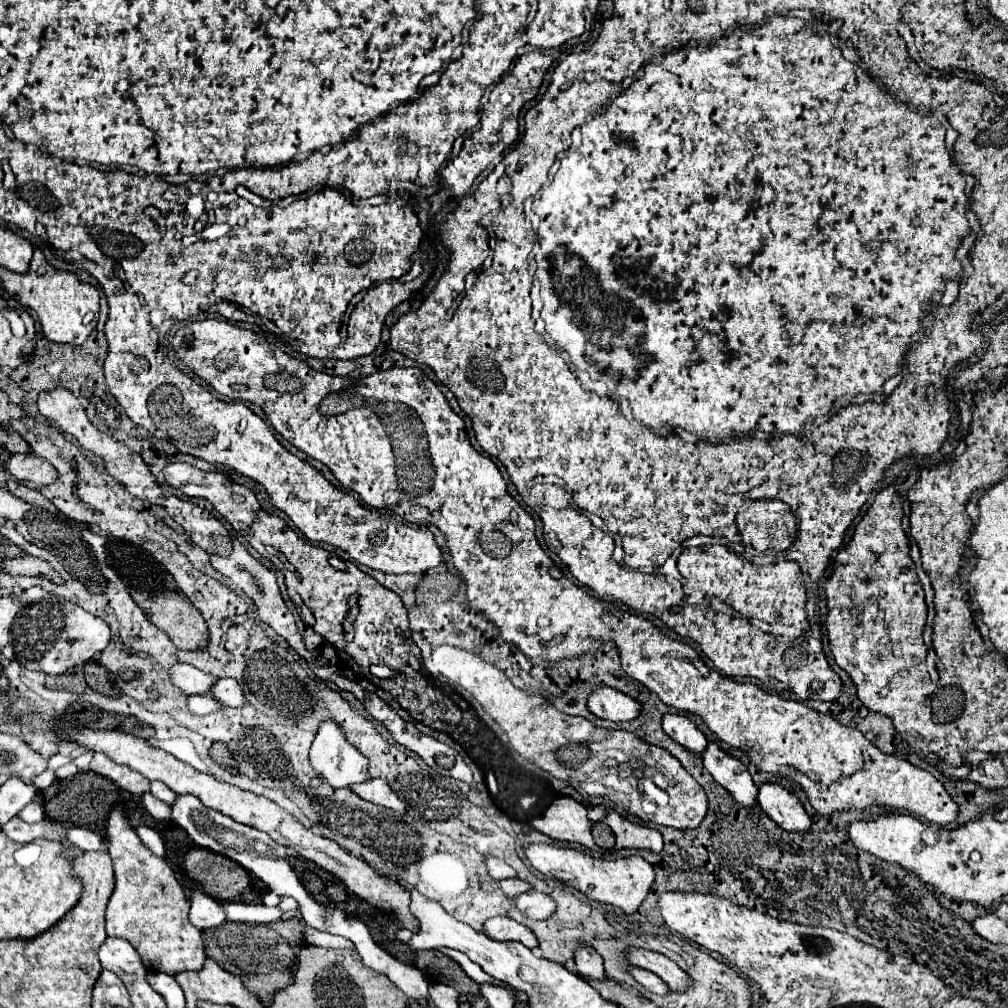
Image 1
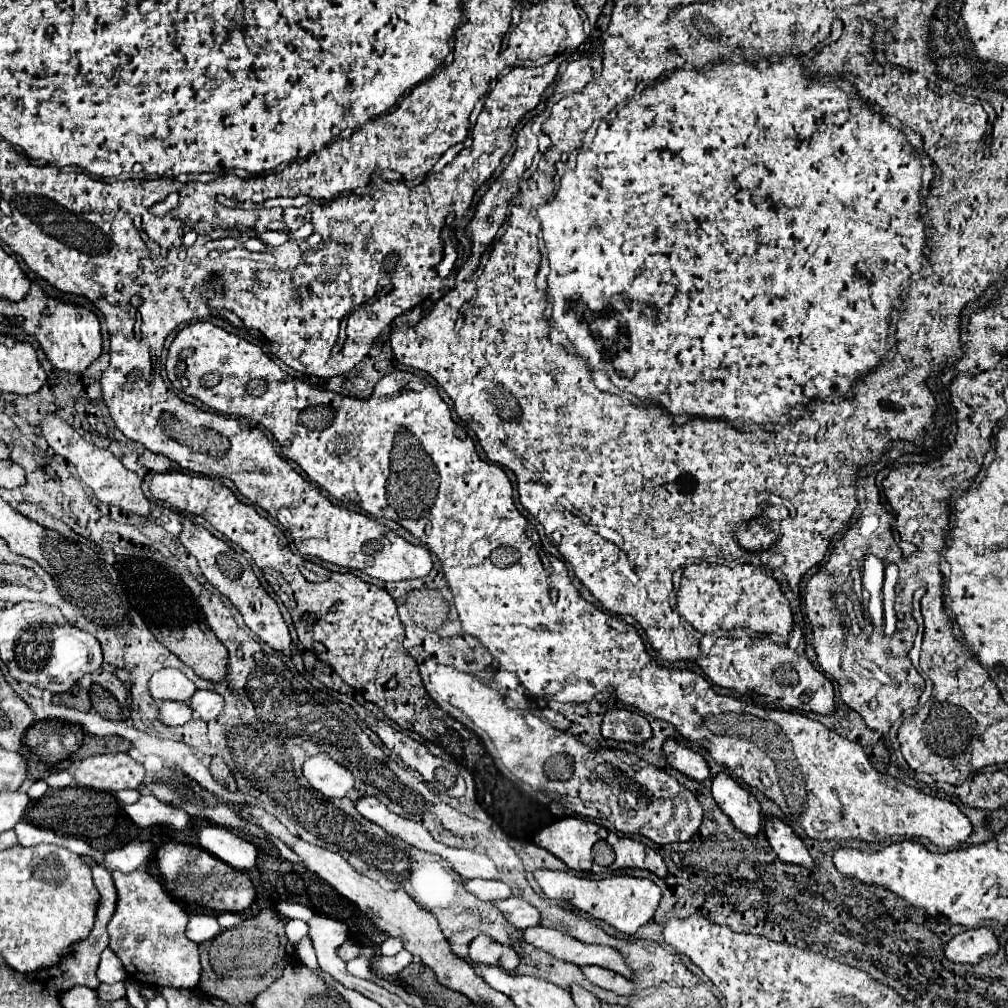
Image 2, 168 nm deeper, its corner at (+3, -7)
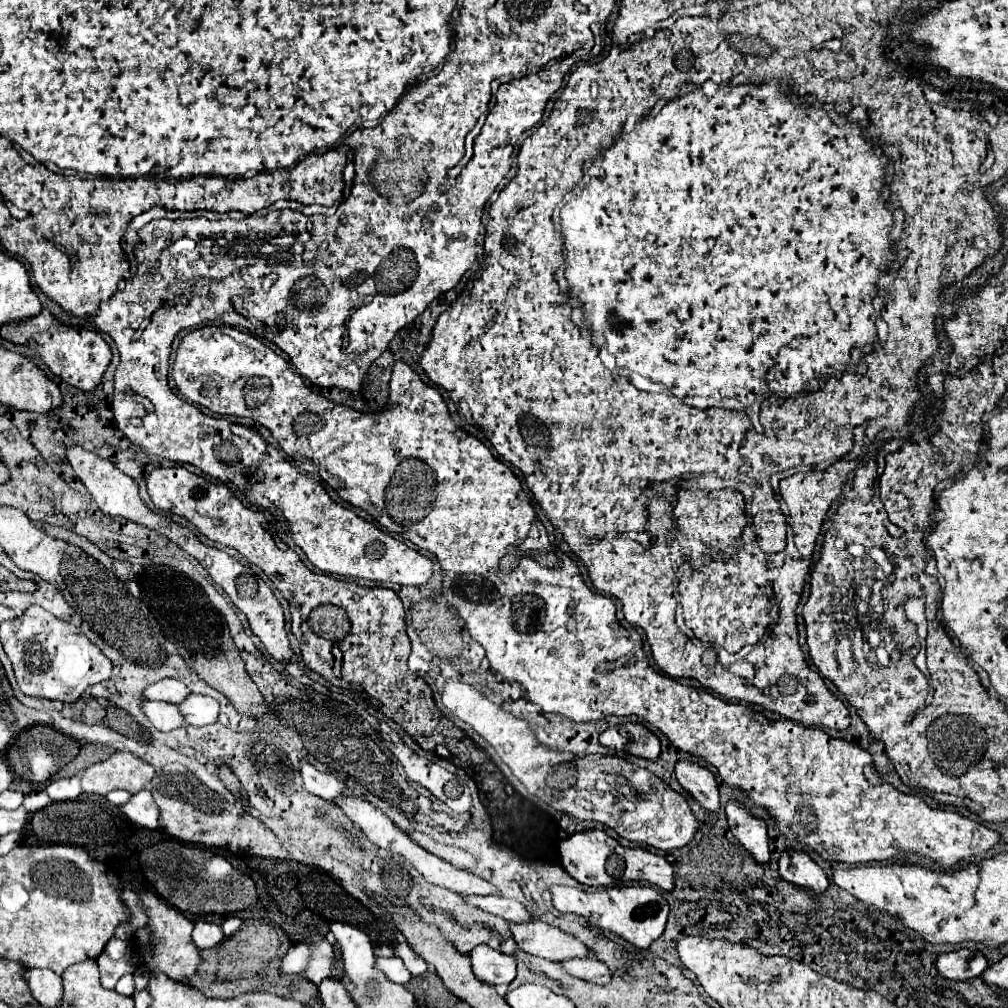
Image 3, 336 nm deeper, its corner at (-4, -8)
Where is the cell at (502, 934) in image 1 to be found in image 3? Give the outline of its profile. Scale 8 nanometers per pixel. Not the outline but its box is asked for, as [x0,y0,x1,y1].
[470,945,516,985]

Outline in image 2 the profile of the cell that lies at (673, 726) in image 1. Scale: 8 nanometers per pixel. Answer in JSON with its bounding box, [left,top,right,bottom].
[663,740,709,782]

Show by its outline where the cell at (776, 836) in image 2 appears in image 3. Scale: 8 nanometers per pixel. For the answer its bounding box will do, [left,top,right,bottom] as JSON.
[778,849,828,891]

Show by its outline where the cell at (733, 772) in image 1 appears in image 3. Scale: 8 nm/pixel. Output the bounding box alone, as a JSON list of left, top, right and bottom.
[726,801,770,863]

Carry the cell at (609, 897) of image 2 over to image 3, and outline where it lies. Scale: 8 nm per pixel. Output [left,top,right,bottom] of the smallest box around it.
[550,885,670,949]

